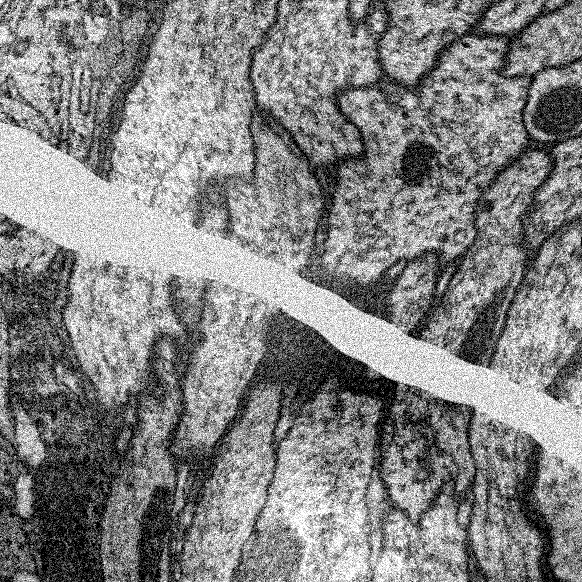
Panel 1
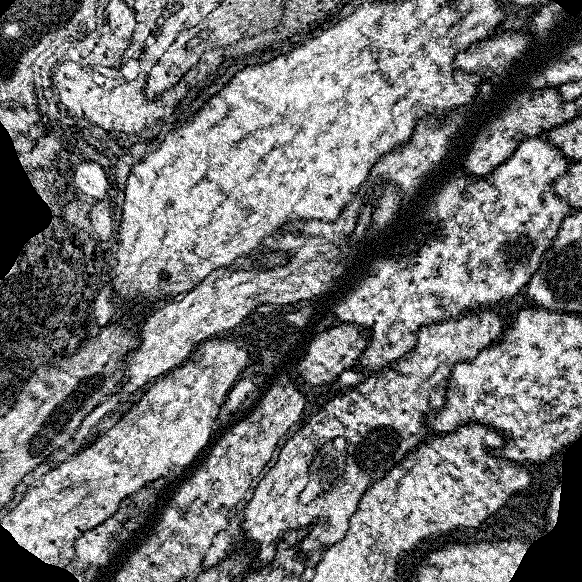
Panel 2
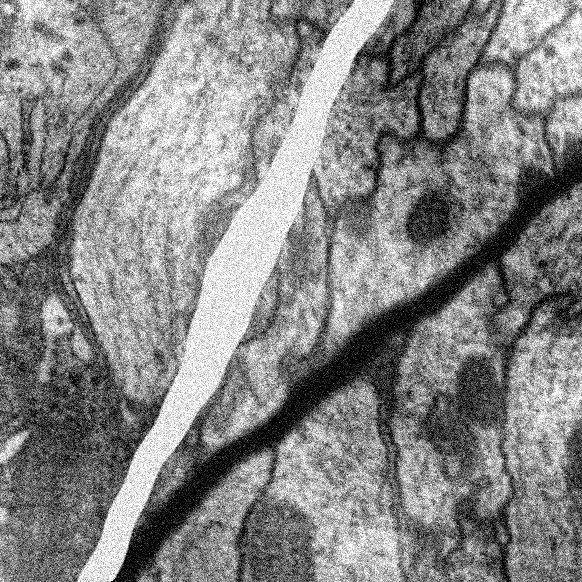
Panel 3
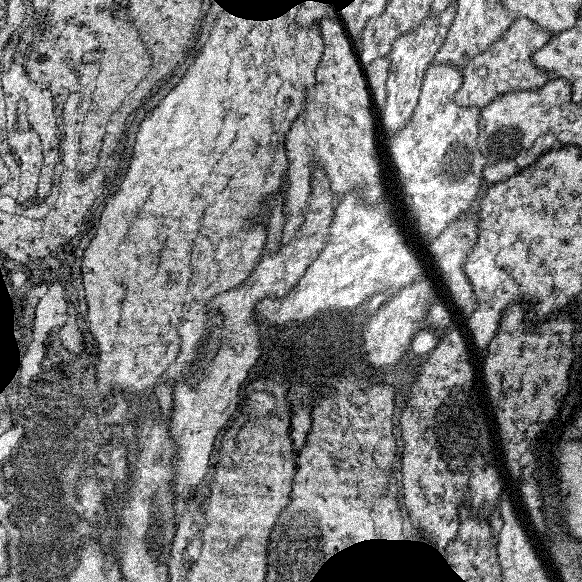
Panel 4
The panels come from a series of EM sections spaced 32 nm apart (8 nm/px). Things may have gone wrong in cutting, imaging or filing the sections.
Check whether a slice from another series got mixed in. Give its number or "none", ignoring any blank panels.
none

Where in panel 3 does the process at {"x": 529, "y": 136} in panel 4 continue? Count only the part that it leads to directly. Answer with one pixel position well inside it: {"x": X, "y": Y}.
{"x": 581, "y": 143}

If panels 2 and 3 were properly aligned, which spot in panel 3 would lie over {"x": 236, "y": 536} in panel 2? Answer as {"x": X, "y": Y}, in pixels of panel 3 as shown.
{"x": 413, "y": 525}

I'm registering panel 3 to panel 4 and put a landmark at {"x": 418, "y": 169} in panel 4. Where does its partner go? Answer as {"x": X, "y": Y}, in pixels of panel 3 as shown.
{"x": 490, "y": 195}

